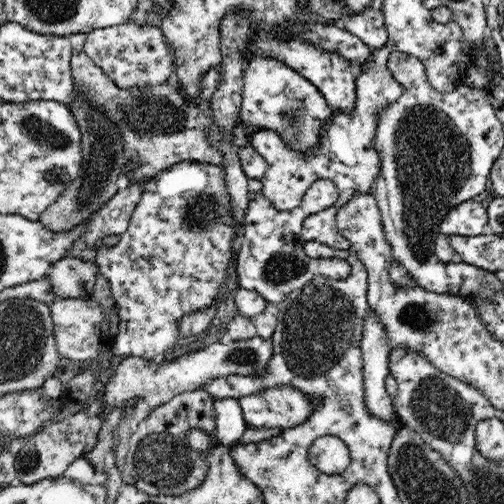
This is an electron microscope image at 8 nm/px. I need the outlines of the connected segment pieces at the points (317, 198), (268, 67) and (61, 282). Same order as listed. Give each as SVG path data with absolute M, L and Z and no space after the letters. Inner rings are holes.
M318 179L308 188L302 202L294 210L278 210L268 199L258 195L249 202L242 231L240 232L239 250L236 254L235 272L240 287L254 290L267 303L280 304L288 294L303 288L310 280L329 276L330 279L344 279L350 275L350 265L342 259L315 259L304 250L304 241L300 231L304 219L311 214L332 206L339 196L337 186L328 179Z
M252 56L247 63L240 109L240 124L244 126L244 132L274 129L292 149L302 153L308 149L311 151L318 144L320 131L334 111L324 95L307 78L275 58Z
M66 256L53 264L48 277L57 300L65 298L86 298L94 292L99 268L96 263Z

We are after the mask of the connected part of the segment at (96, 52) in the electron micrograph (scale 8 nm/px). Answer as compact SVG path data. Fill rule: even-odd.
M118 24L108 28L98 28L86 34L84 52L96 66L108 75L108 79L122 90L128 88L146 88L166 84L172 74L174 63L171 46L156 24L136 25Z

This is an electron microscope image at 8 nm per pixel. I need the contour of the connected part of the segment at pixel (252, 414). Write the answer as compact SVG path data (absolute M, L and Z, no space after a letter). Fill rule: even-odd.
M272 386L237 399L247 428L292 428L312 416L317 400L293 386Z

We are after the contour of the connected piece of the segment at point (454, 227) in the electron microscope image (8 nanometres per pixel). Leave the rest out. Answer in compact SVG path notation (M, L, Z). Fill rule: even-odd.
M470 199L448 212L440 223L439 232L446 236L478 236L483 234L487 222L487 209L482 206L480 199Z

